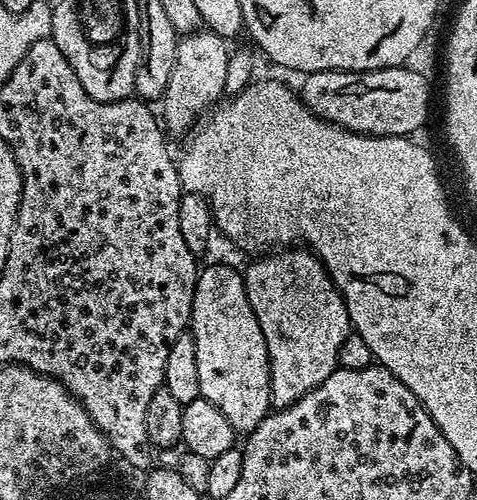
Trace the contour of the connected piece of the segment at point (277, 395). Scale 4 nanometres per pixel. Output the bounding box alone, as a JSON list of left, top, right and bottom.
[243,249,351,409]

